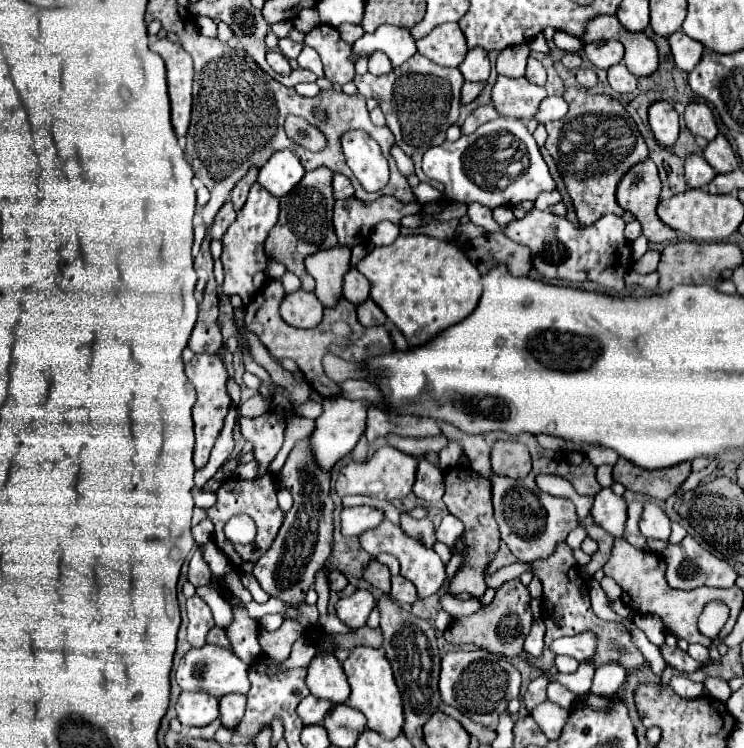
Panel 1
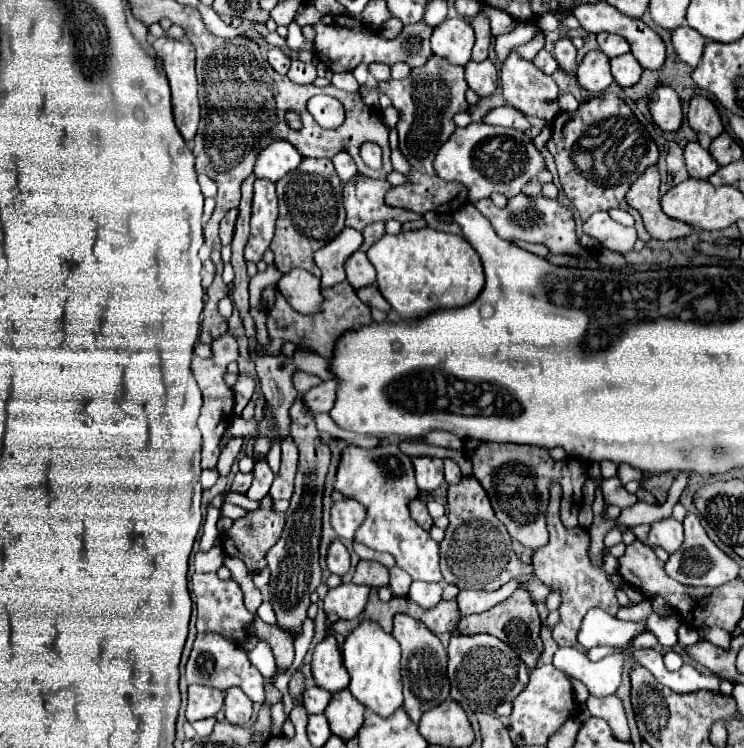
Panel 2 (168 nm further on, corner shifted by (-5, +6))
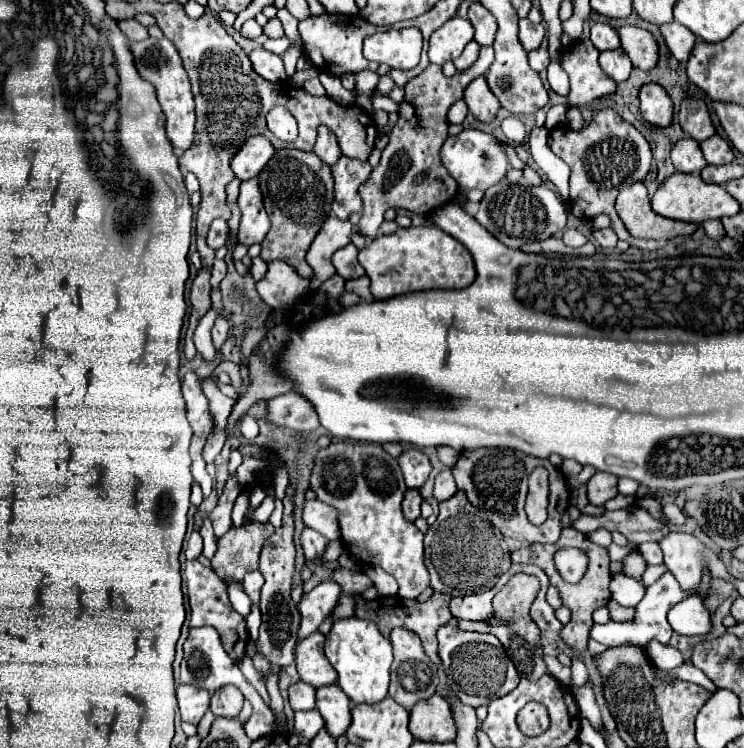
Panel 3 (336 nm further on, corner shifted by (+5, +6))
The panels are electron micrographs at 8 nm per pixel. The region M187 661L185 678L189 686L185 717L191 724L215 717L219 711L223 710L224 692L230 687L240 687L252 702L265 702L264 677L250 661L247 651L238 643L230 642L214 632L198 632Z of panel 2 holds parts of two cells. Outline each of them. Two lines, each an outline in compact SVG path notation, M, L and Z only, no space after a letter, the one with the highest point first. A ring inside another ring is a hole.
M214 632L196 634L196 639L185 665L185 678L188 684L198 684L226 692L230 687L240 687L255 703L266 700L264 677L250 661L247 651L238 643L230 642Z
M189 684L188 699L186 706L186 720L191 724L195 721L215 717L219 711L223 710L224 692L216 688Z

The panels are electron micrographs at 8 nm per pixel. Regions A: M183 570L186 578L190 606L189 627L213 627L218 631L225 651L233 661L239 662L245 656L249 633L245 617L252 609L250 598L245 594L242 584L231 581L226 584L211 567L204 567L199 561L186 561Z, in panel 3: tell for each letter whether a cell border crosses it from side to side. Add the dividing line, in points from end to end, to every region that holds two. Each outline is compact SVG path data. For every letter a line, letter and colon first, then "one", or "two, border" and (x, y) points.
A: two, border (227, 584), (225, 590), (227, 599), (231, 606), (244, 617)

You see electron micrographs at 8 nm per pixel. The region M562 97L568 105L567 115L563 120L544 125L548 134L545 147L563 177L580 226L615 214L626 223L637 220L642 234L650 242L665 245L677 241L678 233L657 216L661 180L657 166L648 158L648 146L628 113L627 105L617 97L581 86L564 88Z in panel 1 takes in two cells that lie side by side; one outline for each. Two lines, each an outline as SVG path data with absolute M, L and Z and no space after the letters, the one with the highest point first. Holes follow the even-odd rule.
M581 86L564 88L562 97L567 102L568 111L563 120L556 120L544 125L547 131L545 147L557 164L557 169L563 177L567 193L573 200L575 213L580 226L588 226L604 215L615 214L624 219L626 223L636 220L631 212L622 209L617 203L616 191L618 182L626 170L632 168L639 161L648 158L649 149L635 120L628 113L625 103L609 95L603 95L597 90L588 90Z
M645 158L643 161L637 162L634 167L626 170L626 173L622 174L622 178L617 186L616 200L622 209L631 212L636 217L638 223L641 224L642 234L647 240L665 245L672 241L677 241L678 233L668 225L665 225L657 216L656 209L660 201L659 193L661 191L662 184L657 166L650 158Z

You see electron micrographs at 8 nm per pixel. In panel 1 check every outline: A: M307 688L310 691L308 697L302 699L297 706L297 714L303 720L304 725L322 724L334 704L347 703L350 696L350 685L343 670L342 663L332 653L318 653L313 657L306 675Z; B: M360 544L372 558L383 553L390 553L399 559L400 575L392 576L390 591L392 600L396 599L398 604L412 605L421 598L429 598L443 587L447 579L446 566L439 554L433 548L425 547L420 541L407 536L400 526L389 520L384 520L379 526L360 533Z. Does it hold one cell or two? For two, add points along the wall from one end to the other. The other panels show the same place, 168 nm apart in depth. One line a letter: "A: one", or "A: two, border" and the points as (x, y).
A: two, border (310, 694), (328, 699), (334, 703)
B: two, border (400, 573), (412, 582), (420, 598)

